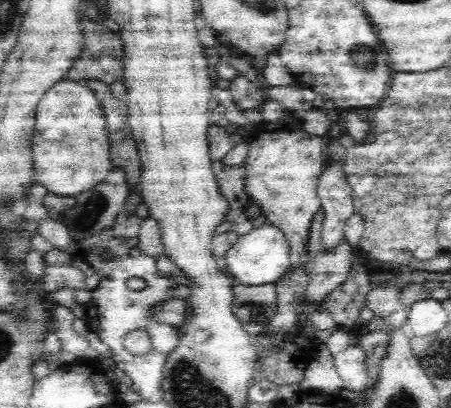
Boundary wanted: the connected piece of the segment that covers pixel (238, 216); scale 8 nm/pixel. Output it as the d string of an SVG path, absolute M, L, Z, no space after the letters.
M243 164L237 167L227 167L217 174L221 195L225 197L229 205L226 220L233 222L234 231L243 236L251 229L251 220L245 215L244 208L250 204L249 196L245 191L245 167Z

